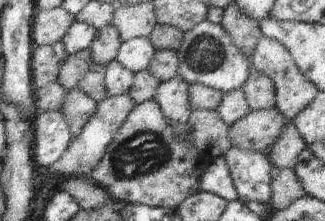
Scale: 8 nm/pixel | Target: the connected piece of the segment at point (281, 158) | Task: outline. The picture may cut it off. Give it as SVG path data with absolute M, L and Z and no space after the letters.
M290 124L286 126L275 141L275 144L267 151L270 163L275 168L295 168L299 155L307 148L307 143Z

